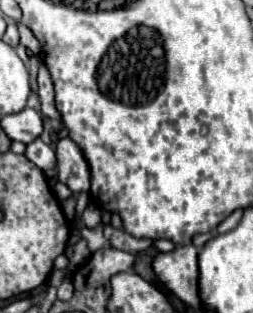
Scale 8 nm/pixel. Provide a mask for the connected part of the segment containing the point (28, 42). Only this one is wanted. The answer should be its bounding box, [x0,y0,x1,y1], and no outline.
[17,24,41,54]

